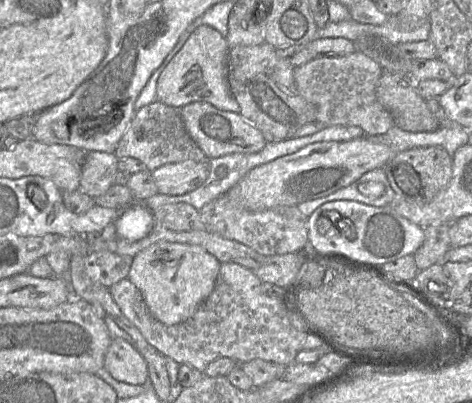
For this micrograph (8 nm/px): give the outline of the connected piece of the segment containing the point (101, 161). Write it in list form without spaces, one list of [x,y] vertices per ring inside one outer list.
[[[87,152],[82,165],[80,189],[93,198],[103,195],[114,184],[119,161],[115,153]]]

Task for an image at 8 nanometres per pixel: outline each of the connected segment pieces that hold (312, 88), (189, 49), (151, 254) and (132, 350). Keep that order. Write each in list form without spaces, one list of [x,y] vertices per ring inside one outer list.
[[[359,51],[342,57],[314,58],[293,70],[299,93],[317,109],[315,122],[326,128],[338,125],[360,127],[367,136],[385,134],[395,126],[392,114],[376,96],[382,73],[378,63]]]
[[[202,25],[194,30],[180,52],[161,73],[157,84],[158,102],[181,109],[192,102],[207,102],[219,110],[240,113],[227,80],[228,42],[213,27]]]
[[[159,241],[134,257],[127,279],[140,290],[151,314],[172,326],[194,315],[212,292],[219,270],[217,258],[198,245]]]
[[[113,338],[107,349],[104,368],[117,381],[143,385],[148,380],[147,363],[138,350],[122,338]]]

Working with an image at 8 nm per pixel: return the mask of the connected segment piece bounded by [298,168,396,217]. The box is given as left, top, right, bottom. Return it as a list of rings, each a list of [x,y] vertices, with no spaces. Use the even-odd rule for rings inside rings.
[[[376,168],[363,174],[347,187],[315,200],[298,204],[298,209],[309,217],[321,205],[336,200],[352,200],[369,206],[383,207],[395,198],[383,168]]]

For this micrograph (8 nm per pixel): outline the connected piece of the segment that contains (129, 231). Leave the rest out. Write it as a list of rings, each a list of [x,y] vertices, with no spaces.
[[[131,203],[120,210],[114,227],[120,239],[135,242],[144,238],[152,229],[154,216],[144,203]]]

